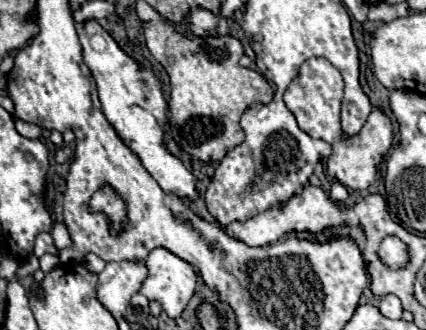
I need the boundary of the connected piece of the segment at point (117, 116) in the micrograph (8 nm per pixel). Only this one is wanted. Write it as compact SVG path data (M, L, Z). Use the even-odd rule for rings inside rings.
M86 21L84 25L78 25L80 45L84 49L84 63L92 71L92 77L98 87L98 97L102 103L102 113L116 129L118 137L124 141L126 147L132 149L134 155L142 161L146 171L158 181L158 185L164 189L164 193L176 195L186 203L192 203L198 197L196 179L194 175L184 167L184 163L174 157L164 147L163 123L166 121L166 101L162 97L158 79L152 71L144 71L138 67L134 59L130 59L116 41L98 25L98 21ZM94 35L100 35L106 41L106 49L96 51L90 43Z

